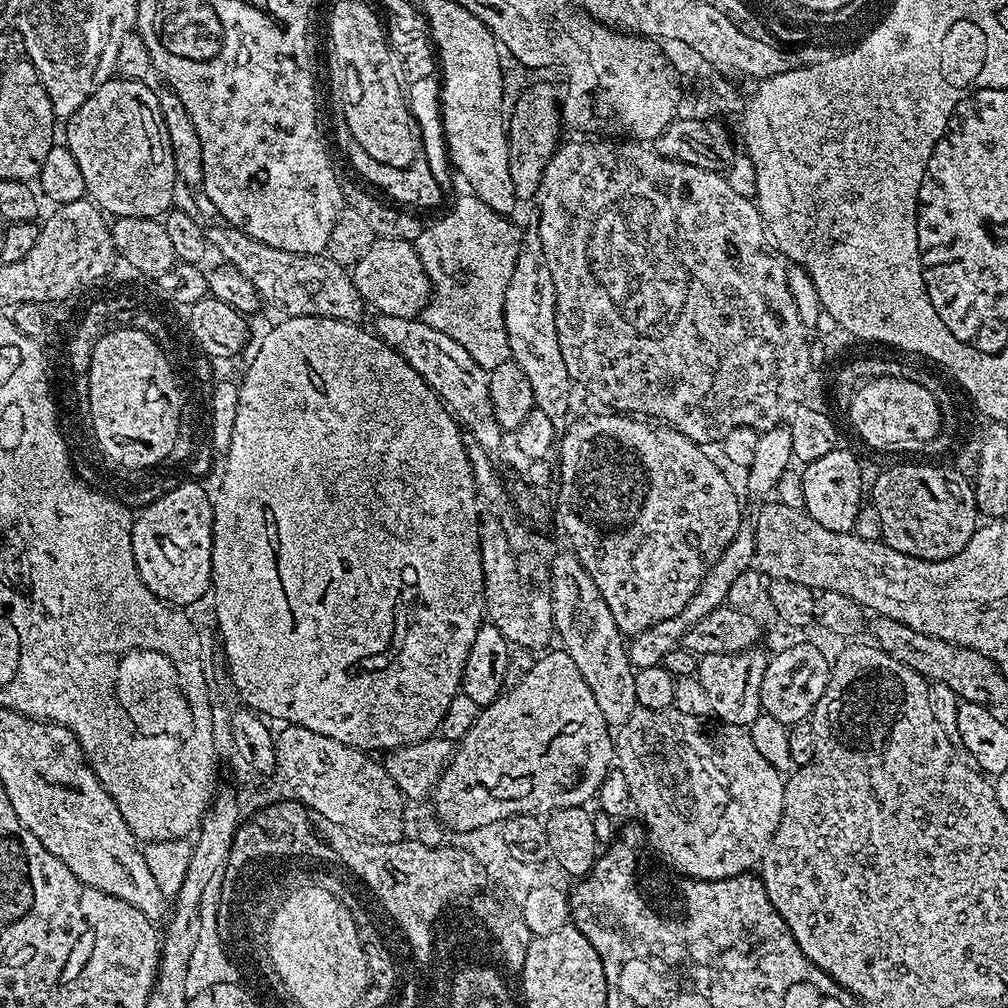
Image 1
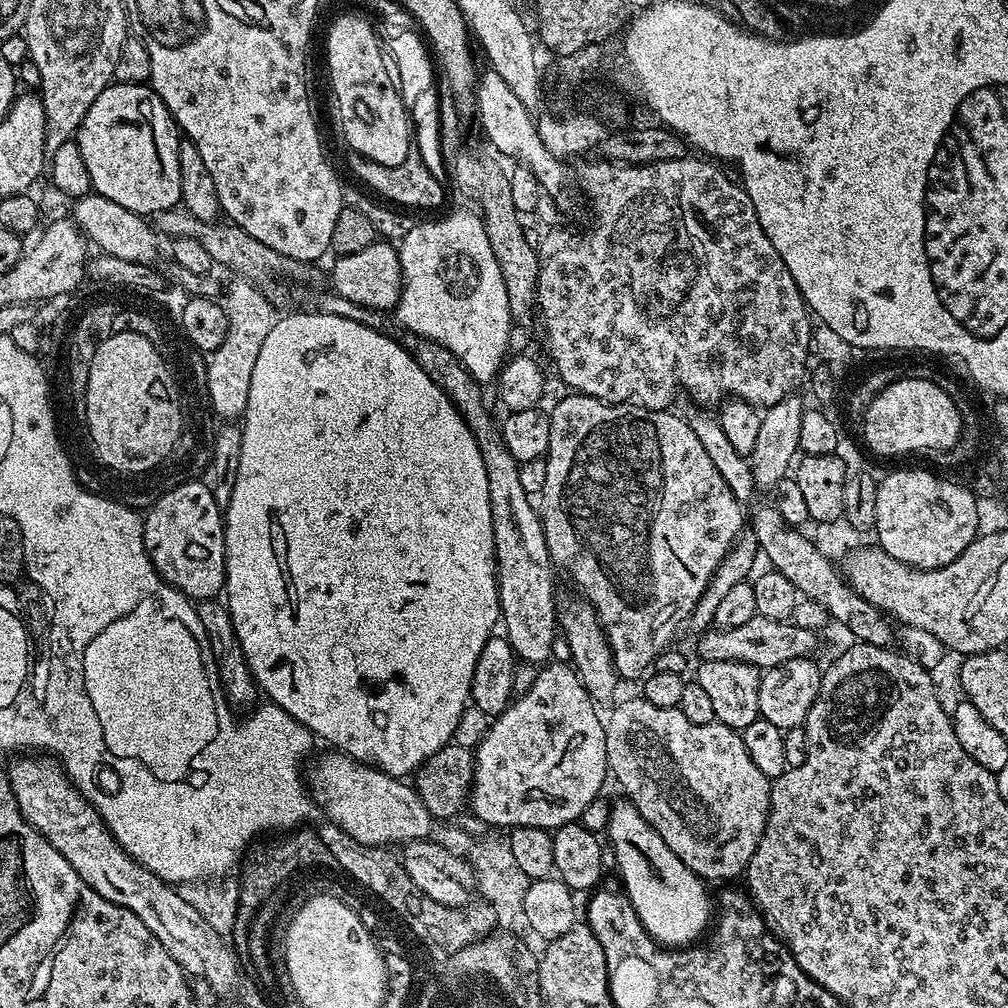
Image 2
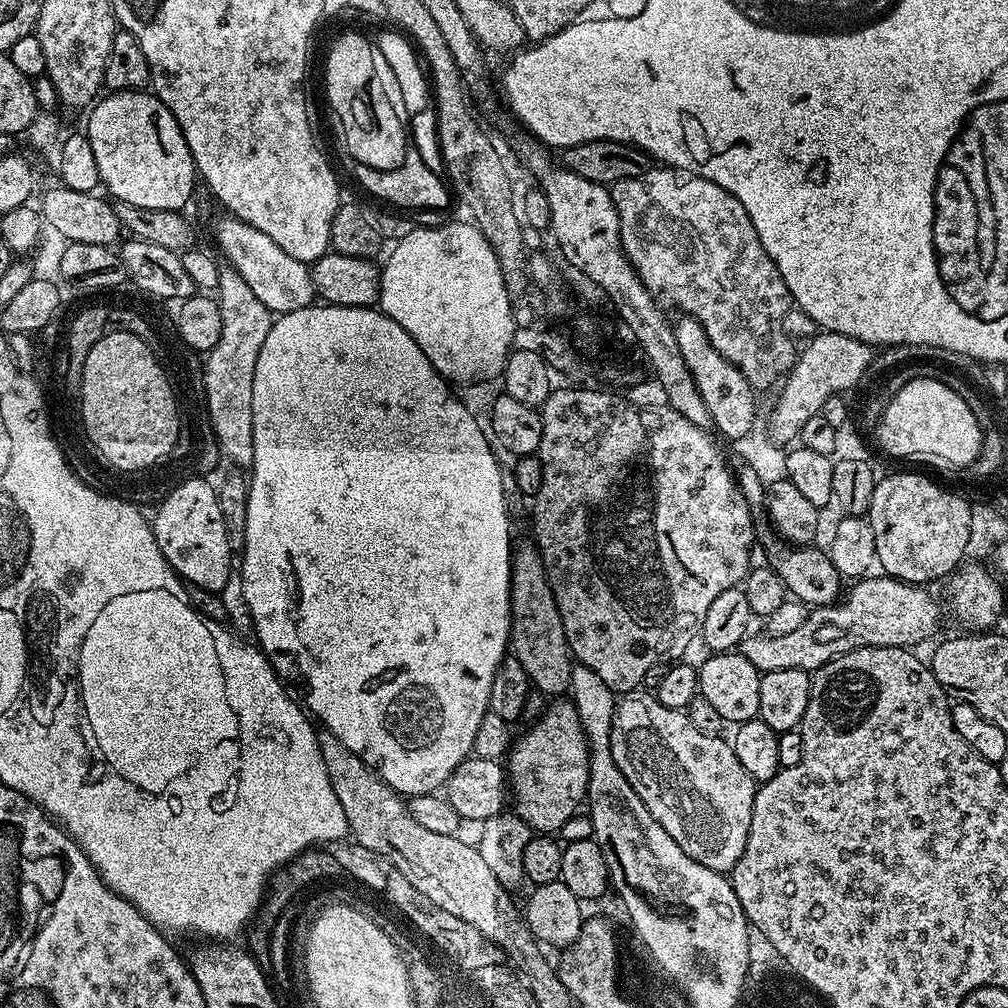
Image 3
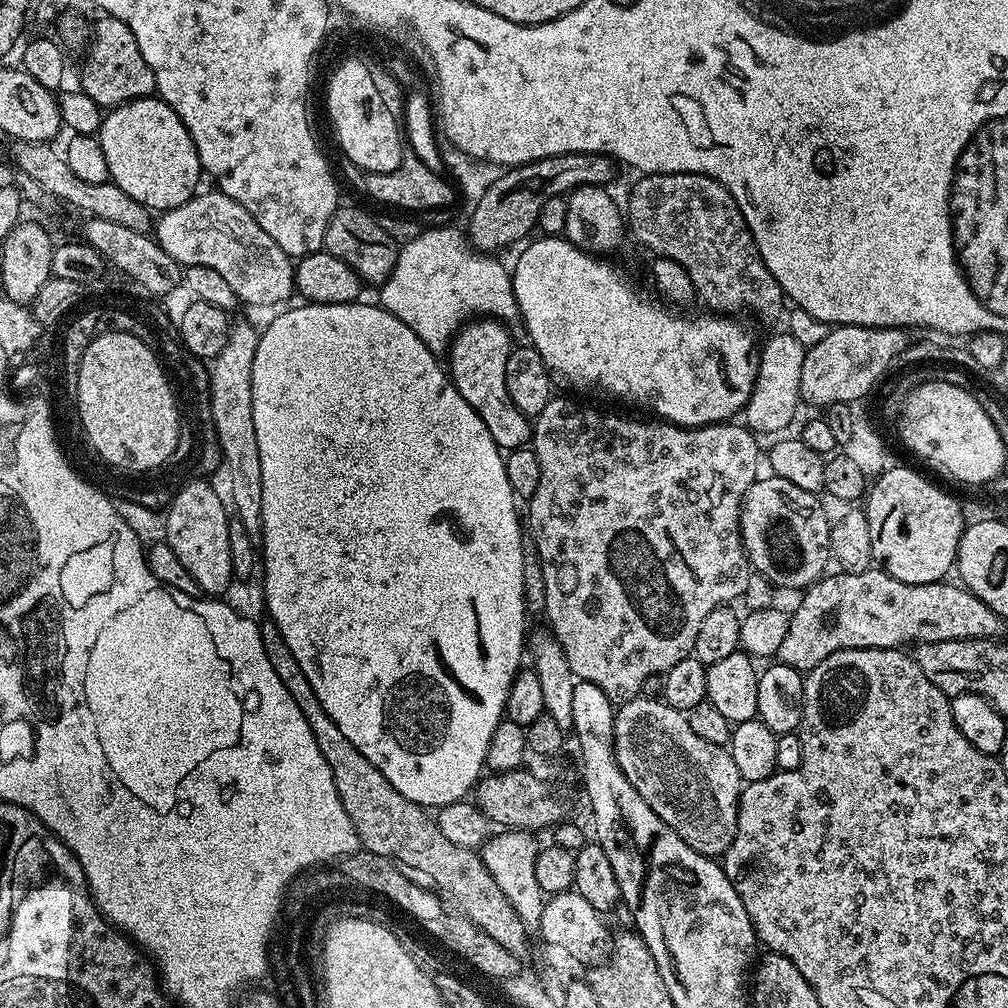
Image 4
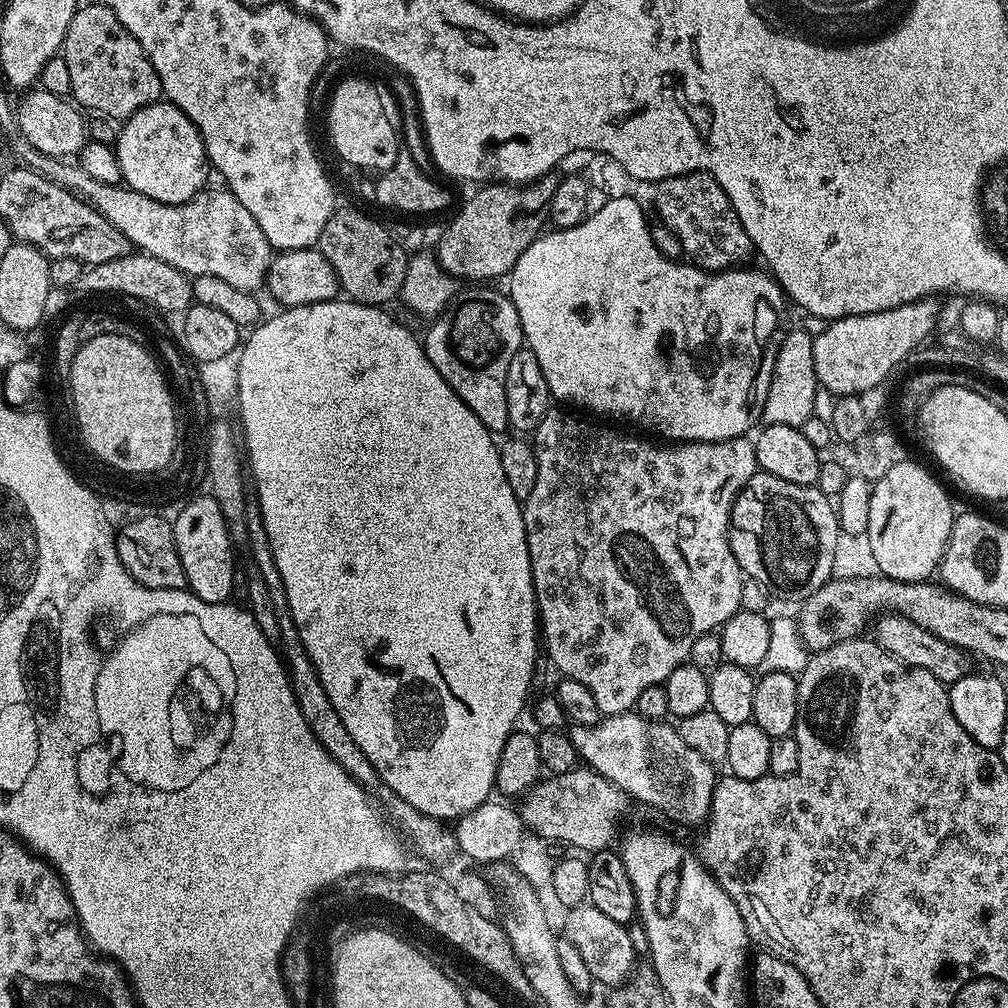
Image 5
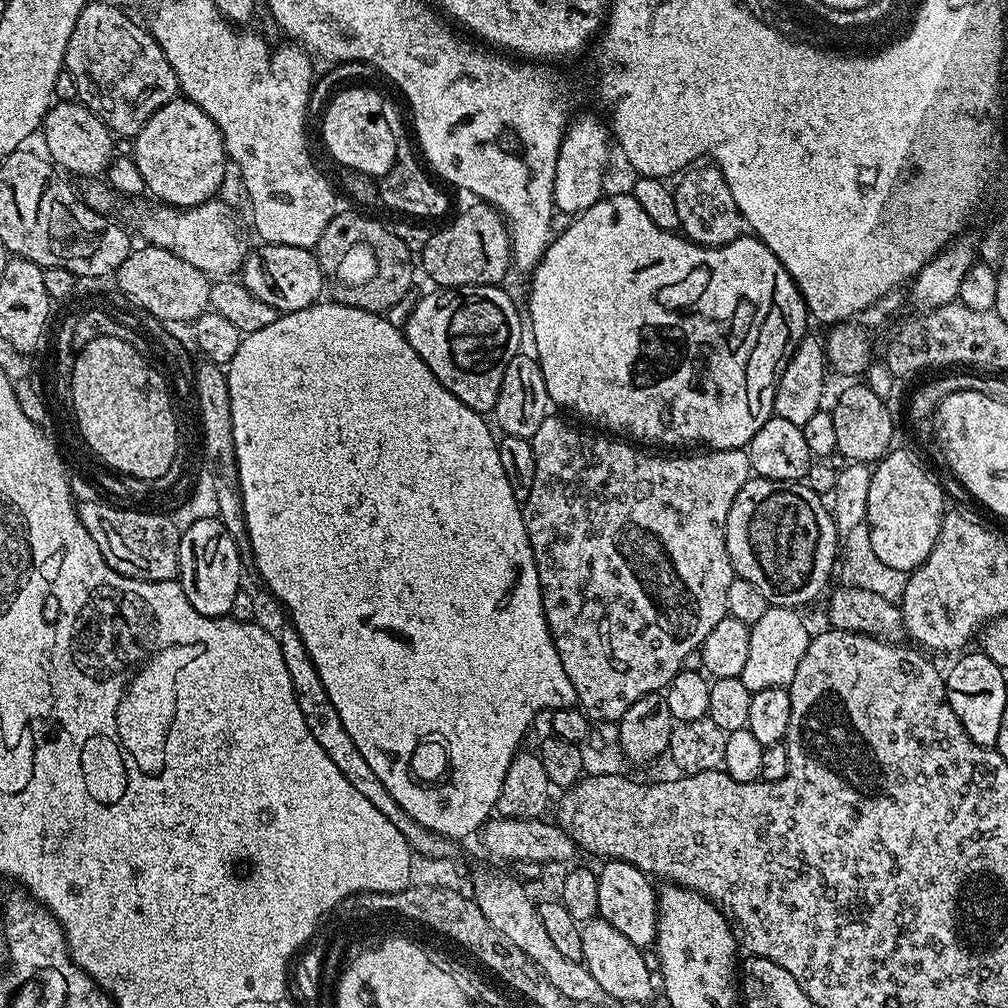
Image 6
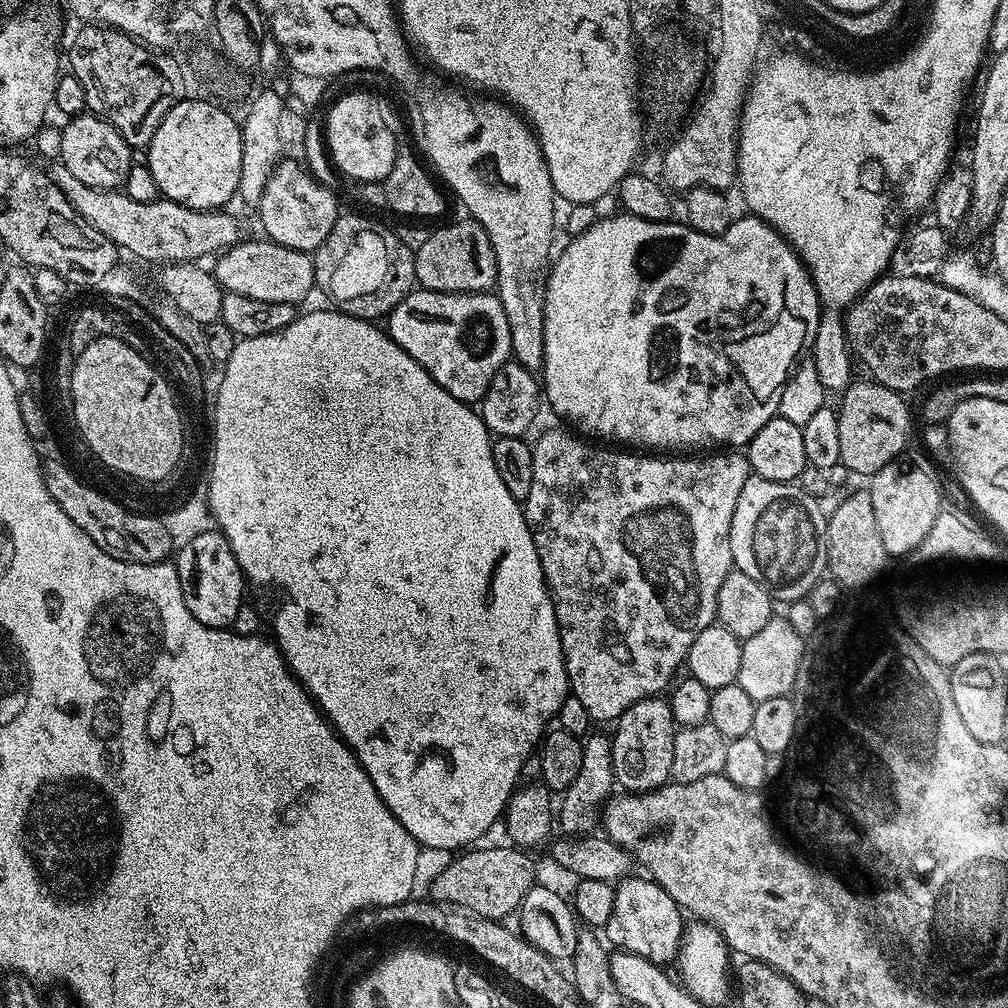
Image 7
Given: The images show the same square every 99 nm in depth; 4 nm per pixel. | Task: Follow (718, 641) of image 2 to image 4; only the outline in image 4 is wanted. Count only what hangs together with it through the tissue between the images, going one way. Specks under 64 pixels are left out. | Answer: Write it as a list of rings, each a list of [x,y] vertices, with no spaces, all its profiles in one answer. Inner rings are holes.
[[[871,566],[865,569],[864,572],[852,573],[843,570],[836,570],[836,573],[825,575],[823,578],[816,581],[803,593],[804,596],[800,600],[800,605],[796,608],[796,613],[793,611],[788,618],[788,629],[786,630],[786,639],[783,640],[782,646],[778,653],[779,663],[797,668],[802,674],[807,674],[814,670],[814,666],[818,666],[818,662],[826,662],[826,658],[830,658],[830,654],[840,652],[841,650],[850,650],[851,648],[899,648],[903,649],[904,644],[917,646],[928,642],[946,642],[947,639],[993,639],[999,637],[1000,631],[1006,628],[1005,621],[1000,619],[1000,615],[994,610],[990,610],[990,606],[986,606],[986,602],[982,602],[967,588],[959,583],[941,582],[938,584],[907,584],[906,582],[898,582],[898,578],[894,578],[890,574],[880,571],[879,567]]]

